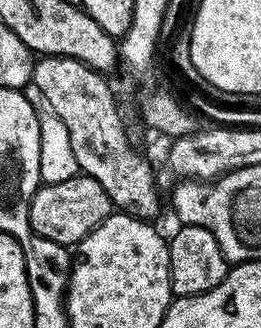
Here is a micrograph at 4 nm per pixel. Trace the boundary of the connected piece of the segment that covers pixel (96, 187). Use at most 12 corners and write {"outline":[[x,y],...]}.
{"outline":[[82,173],[43,183],[31,228],[74,248],[113,214],[100,183]]}

